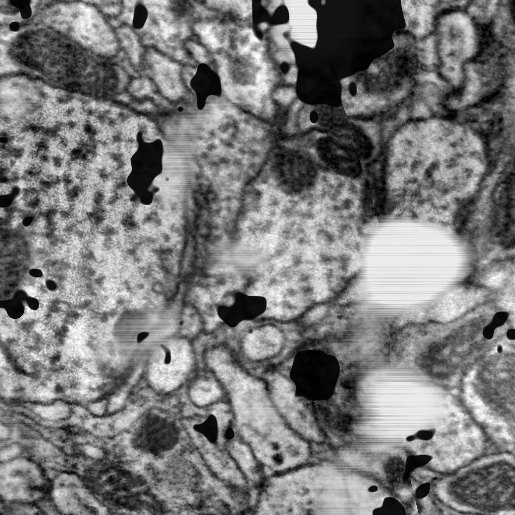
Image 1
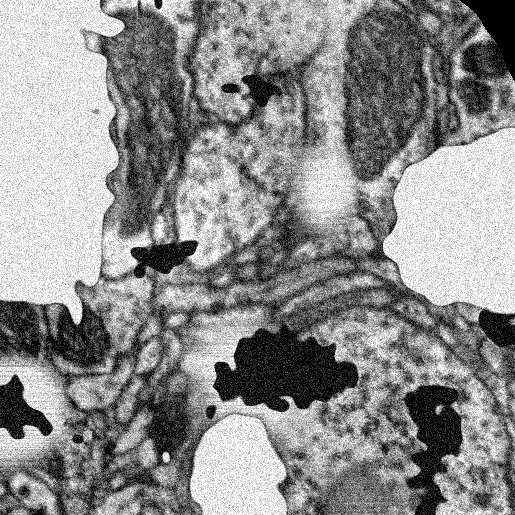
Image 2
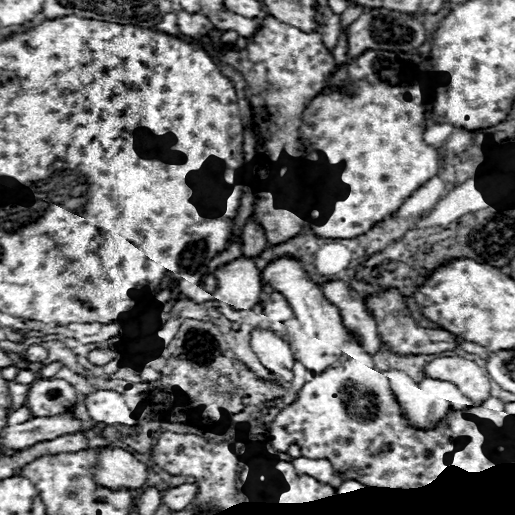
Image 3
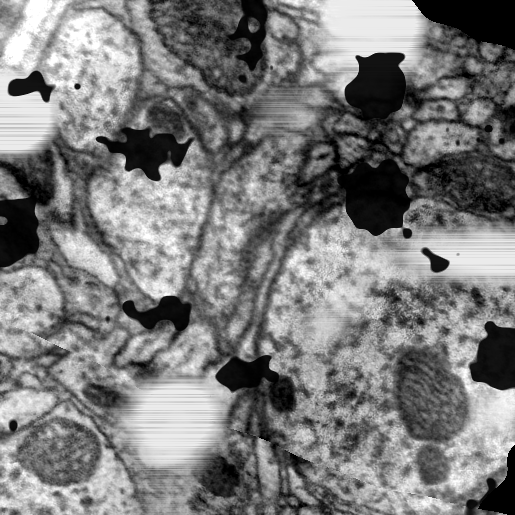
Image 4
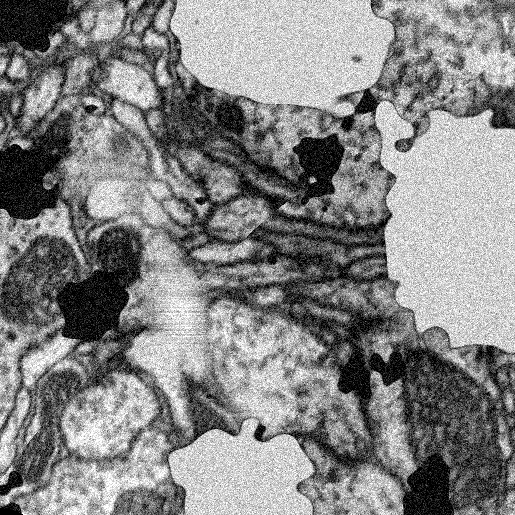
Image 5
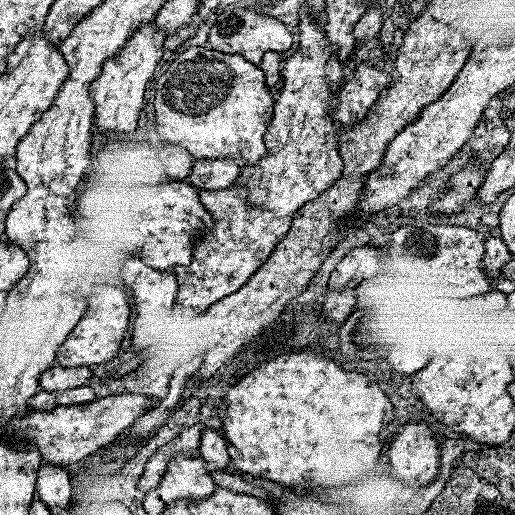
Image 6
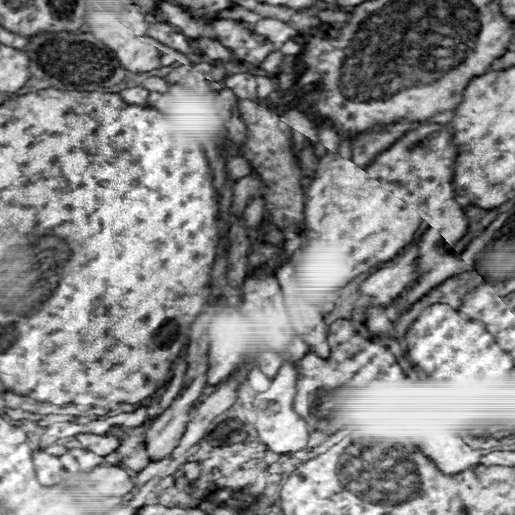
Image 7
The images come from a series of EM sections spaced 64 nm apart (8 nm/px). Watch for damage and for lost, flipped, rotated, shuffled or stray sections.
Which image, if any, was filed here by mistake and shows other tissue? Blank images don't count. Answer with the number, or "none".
6

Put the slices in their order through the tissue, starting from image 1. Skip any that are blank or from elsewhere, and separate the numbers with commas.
1, 3, 4, 7, 5, 2

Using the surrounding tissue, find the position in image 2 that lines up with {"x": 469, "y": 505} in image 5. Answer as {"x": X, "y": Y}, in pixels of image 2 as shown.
{"x": 376, "y": 10}

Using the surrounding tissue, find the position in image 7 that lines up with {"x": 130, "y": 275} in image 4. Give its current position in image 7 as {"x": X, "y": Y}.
{"x": 354, "y": 279}

